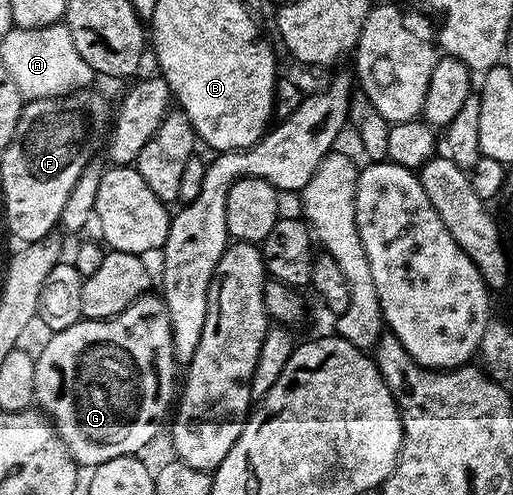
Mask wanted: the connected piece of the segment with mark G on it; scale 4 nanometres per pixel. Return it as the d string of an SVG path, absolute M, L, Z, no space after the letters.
M153 294L139 296L123 313L110 319L82 319L71 325L71 329L54 331L48 336L45 348L36 352L36 406L45 412L57 436L82 468L92 469L115 457L141 453L170 418L179 387L179 364L173 352L167 305L160 294Z

